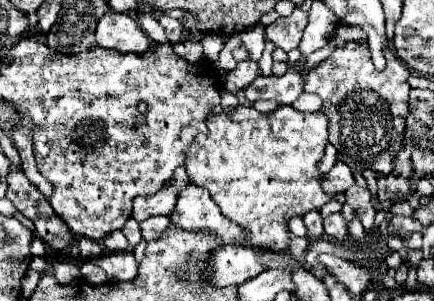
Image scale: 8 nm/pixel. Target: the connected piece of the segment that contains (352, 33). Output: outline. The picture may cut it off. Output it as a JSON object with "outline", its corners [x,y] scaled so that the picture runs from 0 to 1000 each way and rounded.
{"outline":[[[781,86],[781,100],[772,106],[772,146],[776,146],[776,153],[790,153],[790,146],[804,140],[804,133],[836,140],[836,133],[846,133],[846,126],[841,126],[836,100],[827,100],[827,93],[818,93],[818,86]]]}

